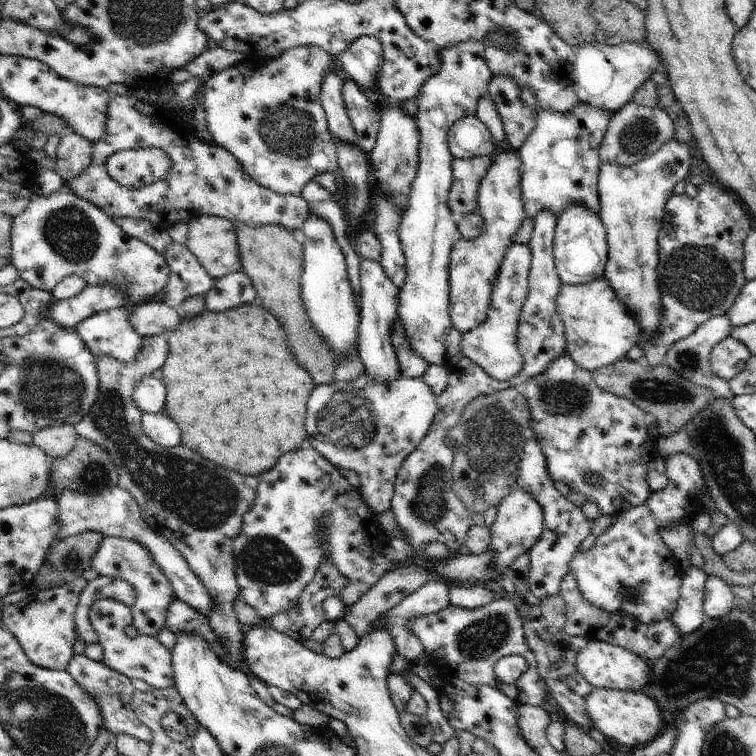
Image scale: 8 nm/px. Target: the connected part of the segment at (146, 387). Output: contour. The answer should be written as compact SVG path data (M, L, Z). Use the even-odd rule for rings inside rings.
M148 375L139 382L133 392L133 399L143 413L167 414L165 410L166 395L167 390L164 383L152 375Z

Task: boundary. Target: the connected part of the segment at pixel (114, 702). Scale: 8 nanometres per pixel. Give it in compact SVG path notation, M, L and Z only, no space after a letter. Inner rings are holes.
M74 655L65 668L68 674L100 705L103 718L103 730L109 730L114 737L127 734L151 744L153 732L135 714L131 707L131 698L135 691L132 682L124 673L110 668L107 664L94 662L86 655Z

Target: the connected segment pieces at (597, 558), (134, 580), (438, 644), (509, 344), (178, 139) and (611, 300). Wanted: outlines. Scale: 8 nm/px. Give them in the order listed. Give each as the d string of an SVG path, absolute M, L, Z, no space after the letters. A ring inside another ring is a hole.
M642 504L620 513L617 519L597 538L594 546L586 552L577 552L569 562L570 571L576 575L578 588L584 598L606 612L631 616L640 623L655 623L669 619L676 610L683 581L681 562L668 550L659 535L659 522L650 509Z
M105 537L94 555L91 570L96 570L101 576L121 578L137 590L137 604L131 608L132 633L157 638L157 634L168 626L167 608L176 598L173 586L143 544L122 537Z
M512 599L494 600L489 605L475 609L450 604L439 613L415 617L409 621L408 626L420 639L425 654L429 656L430 662L435 665L445 683L449 683L452 678L460 678L470 685L486 683L494 686L494 663L502 656L520 654L527 660L528 669L517 678L516 683L499 687L517 705L542 704L547 693L547 684L536 668L536 657L527 643L523 622Z
M512 243L507 248L493 282L486 320L479 327L464 333L461 338L460 355L479 364L492 378L499 381L508 380L523 369L523 356L517 347L516 333L520 313L529 293L531 254L531 248L524 243Z
M116 95L108 101L107 119L103 139L91 141L91 163L79 174L79 177L67 181L69 190L80 198L95 204L111 217L132 217L148 219L155 227L168 228L182 221L187 225L192 219L202 215L214 215L235 221L246 226L259 227L267 224L277 224L288 230L299 233L302 225L309 217L309 204L302 196L274 192L270 188L261 187L242 170L240 163L231 152L214 143L207 143L196 134L191 123L180 114L168 110L166 106L143 101L134 95ZM159 148L166 152L171 160L171 169L166 180L156 181L141 189L128 190L120 186L106 170L108 158L118 151L130 149Z
M604 277L583 285L562 285L556 297L556 312L565 328L565 352L577 365L589 371L615 363L641 340L641 327L637 319L627 310L623 301L619 300Z

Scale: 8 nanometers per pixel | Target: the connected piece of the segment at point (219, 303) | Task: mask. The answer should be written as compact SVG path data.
M242 270L215 279L212 288L205 294L206 310L222 312L251 303L257 297L250 277Z

